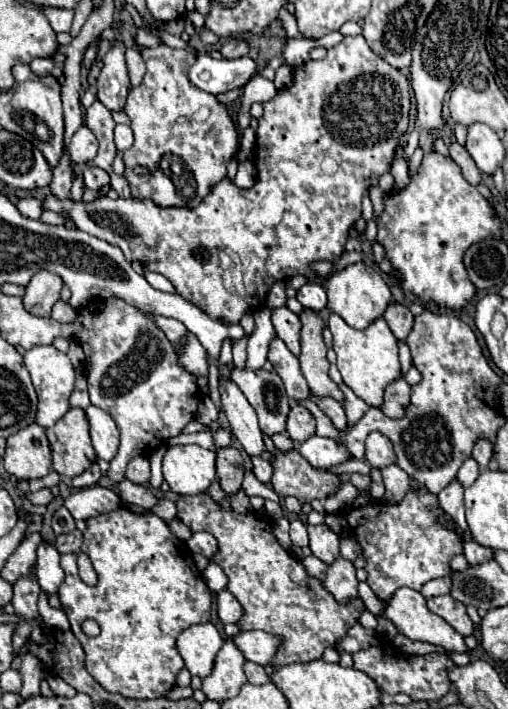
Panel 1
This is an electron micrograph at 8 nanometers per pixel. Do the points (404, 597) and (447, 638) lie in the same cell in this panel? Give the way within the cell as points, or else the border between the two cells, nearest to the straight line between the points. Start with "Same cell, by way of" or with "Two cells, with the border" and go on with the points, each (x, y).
Same cell, by way of (425, 628)

